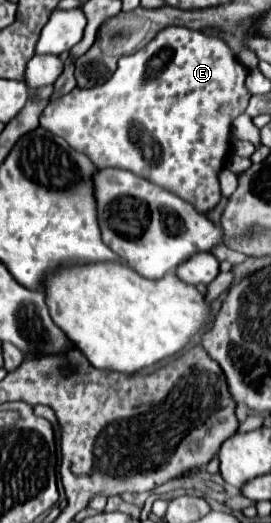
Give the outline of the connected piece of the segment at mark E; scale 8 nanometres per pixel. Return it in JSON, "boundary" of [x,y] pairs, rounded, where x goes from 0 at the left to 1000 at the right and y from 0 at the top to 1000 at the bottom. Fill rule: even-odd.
{"boundary":[[[616,50],[601,57],[579,61],[579,69],[520,96],[506,96],[498,103],[476,103],[476,107],[454,107],[439,115],[439,126],[424,134],[424,141],[373,164],[351,164],[351,168],[328,168],[328,172],[306,172],[306,168],[269,168],[247,184],[218,187],[218,191],[188,191],[173,199],[173,210],[151,218],[151,241],[166,249],[181,249],[188,256],[203,260],[225,260],[255,279],[269,279],[269,287],[284,291],[306,291],[336,302],[336,310],[358,317],[358,321],[454,321],[454,325],[476,325],[520,340],[542,340],[550,348],[572,348],[587,356],[609,356],[616,363],[631,363],[638,371],[653,371],[661,379],[675,379],[683,386],[712,390],[727,402],[742,405],[764,405],[779,402],[808,379],[815,379],[815,363],[808,363],[808,344],[801,344],[801,333],[808,325],[830,317],[830,306],[838,306],[838,291],[852,287],[852,272],[838,268],[845,260],[845,249],[852,249],[852,233],[889,218],[889,210],[904,210],[926,180],[904,172],[904,145],[911,145],[911,130],[897,122],[875,119],[860,96],[845,92],[845,84],[815,73],[771,73],[756,69],[749,61],[727,61],[727,57],[697,57],[683,50]]]}

